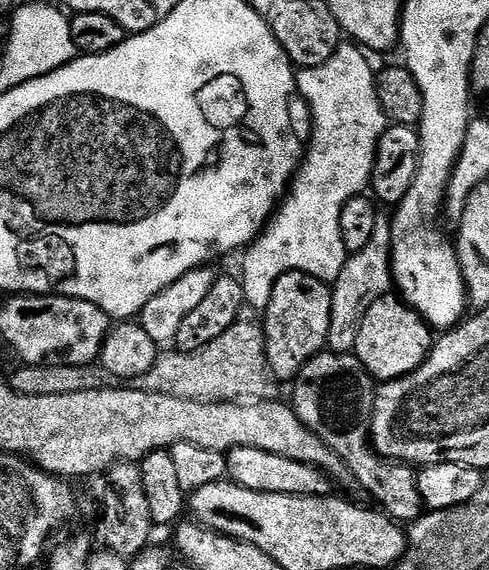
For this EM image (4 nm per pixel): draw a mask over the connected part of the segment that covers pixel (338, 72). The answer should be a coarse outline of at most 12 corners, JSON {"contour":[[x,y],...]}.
{"contour":[[356,42],[297,76],[313,133],[287,198],[244,248],[258,313],[288,271],[334,281],[343,205],[387,126]]}

